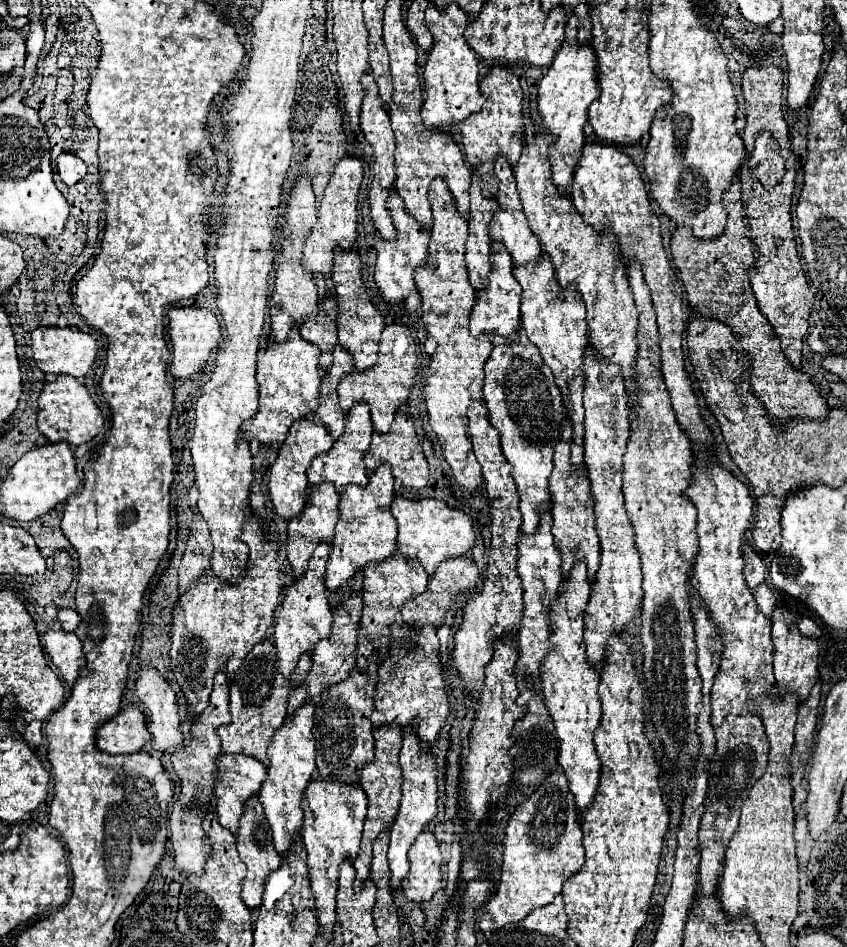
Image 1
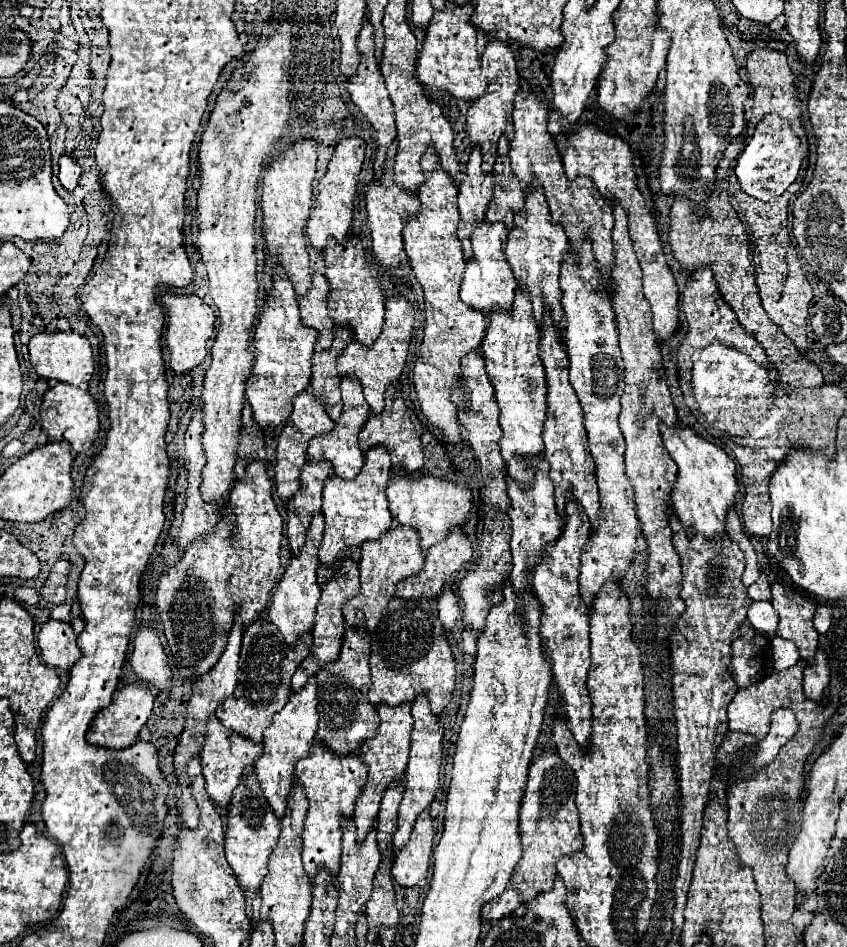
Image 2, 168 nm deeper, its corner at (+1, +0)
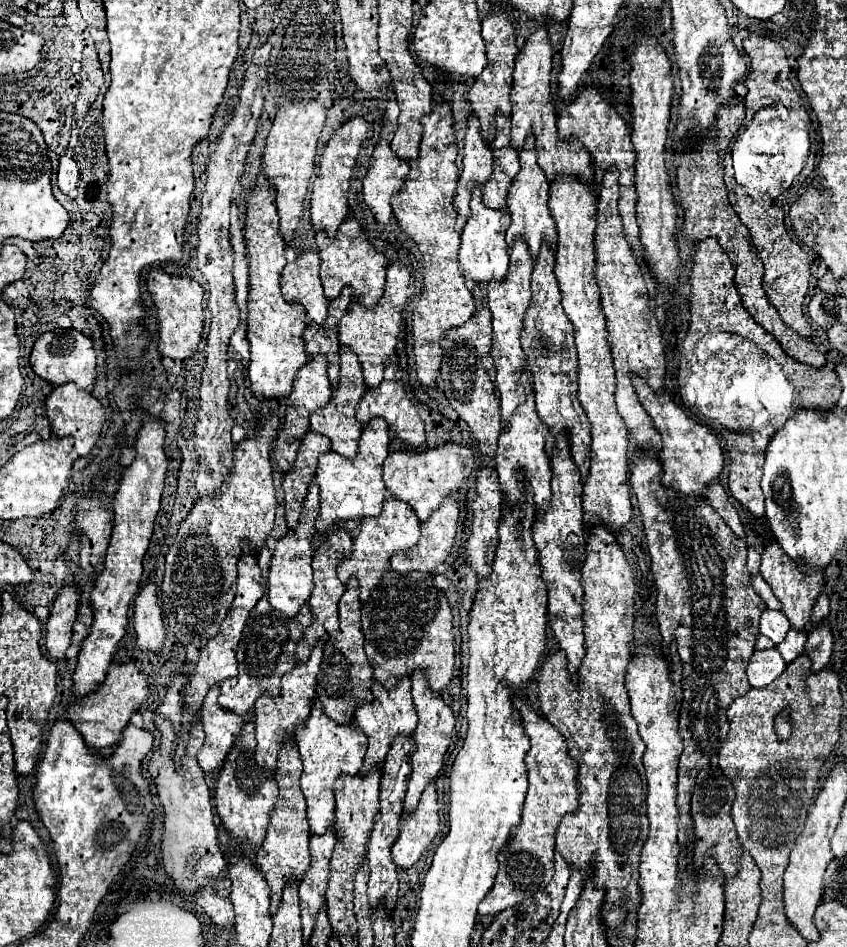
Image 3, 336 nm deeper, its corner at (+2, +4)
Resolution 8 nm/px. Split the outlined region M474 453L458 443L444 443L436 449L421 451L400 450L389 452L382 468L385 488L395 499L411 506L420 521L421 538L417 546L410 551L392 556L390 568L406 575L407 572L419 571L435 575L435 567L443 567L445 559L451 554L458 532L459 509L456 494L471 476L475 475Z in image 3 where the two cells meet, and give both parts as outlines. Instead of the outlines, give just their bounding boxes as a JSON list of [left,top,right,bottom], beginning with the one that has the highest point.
[[382,443,475,524],[390,497,459,575]]

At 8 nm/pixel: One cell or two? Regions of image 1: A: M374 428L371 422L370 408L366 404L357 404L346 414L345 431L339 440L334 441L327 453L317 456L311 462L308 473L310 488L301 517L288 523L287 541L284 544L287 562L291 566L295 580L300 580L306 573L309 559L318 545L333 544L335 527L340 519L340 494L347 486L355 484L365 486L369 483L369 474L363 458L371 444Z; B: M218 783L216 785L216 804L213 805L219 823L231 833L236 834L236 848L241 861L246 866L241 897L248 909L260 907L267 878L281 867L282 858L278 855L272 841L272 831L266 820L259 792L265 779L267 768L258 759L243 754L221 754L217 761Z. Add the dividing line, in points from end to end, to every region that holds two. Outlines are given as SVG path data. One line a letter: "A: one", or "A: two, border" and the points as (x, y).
A: two, border (310, 488), (327, 482), (339, 494)
B: two, border (257, 796), (253, 795), (244, 805), (238, 821), (237, 833)

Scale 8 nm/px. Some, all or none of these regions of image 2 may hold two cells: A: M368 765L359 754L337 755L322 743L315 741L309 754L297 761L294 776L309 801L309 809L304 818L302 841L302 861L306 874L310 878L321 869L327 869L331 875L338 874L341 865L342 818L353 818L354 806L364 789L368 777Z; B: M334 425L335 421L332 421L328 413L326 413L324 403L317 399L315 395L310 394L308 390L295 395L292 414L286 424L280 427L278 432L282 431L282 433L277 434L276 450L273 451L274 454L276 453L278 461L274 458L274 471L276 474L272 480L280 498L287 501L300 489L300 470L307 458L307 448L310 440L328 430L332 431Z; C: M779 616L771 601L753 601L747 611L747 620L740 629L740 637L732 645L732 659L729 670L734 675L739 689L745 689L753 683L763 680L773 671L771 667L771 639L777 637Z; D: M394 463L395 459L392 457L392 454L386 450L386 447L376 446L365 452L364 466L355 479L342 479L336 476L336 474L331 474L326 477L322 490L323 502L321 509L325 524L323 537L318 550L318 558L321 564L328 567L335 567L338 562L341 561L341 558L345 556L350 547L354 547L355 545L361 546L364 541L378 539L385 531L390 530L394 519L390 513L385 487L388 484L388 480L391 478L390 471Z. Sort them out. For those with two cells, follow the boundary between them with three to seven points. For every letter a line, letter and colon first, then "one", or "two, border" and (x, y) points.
A: one
B: one
C: two, border (747, 619), (760, 633), (770, 640)
D: one

